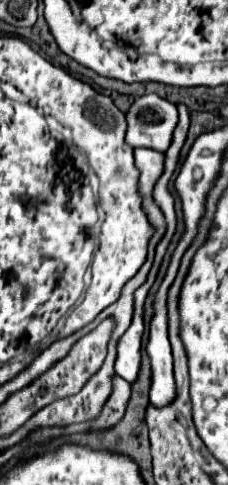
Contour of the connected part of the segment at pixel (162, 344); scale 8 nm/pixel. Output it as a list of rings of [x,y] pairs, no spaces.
[[[155,308],[149,326],[147,356],[151,362],[151,390],[149,400],[155,406],[165,406],[175,398],[175,380],[173,380],[173,358],[171,344],[167,338],[167,316],[165,308]]]

